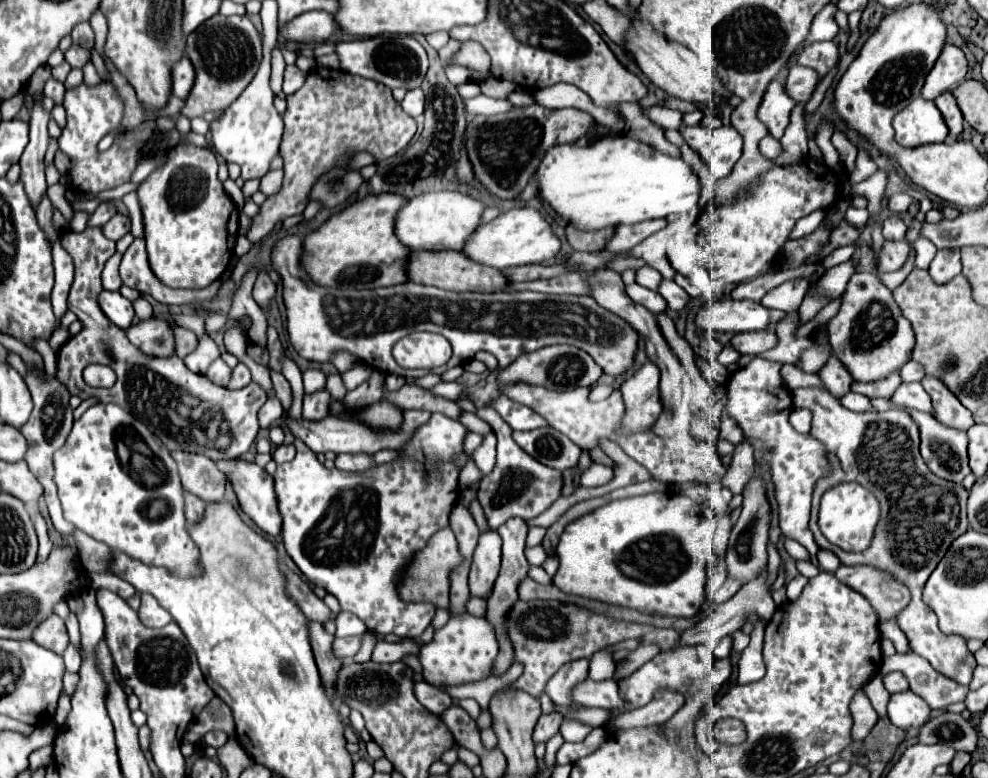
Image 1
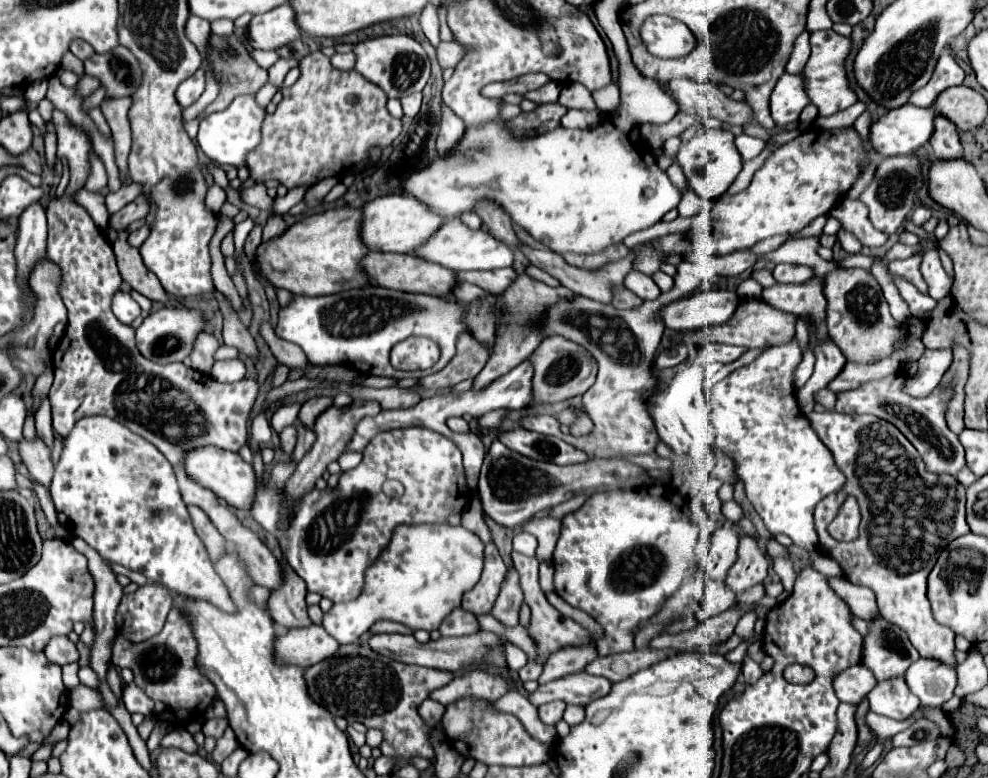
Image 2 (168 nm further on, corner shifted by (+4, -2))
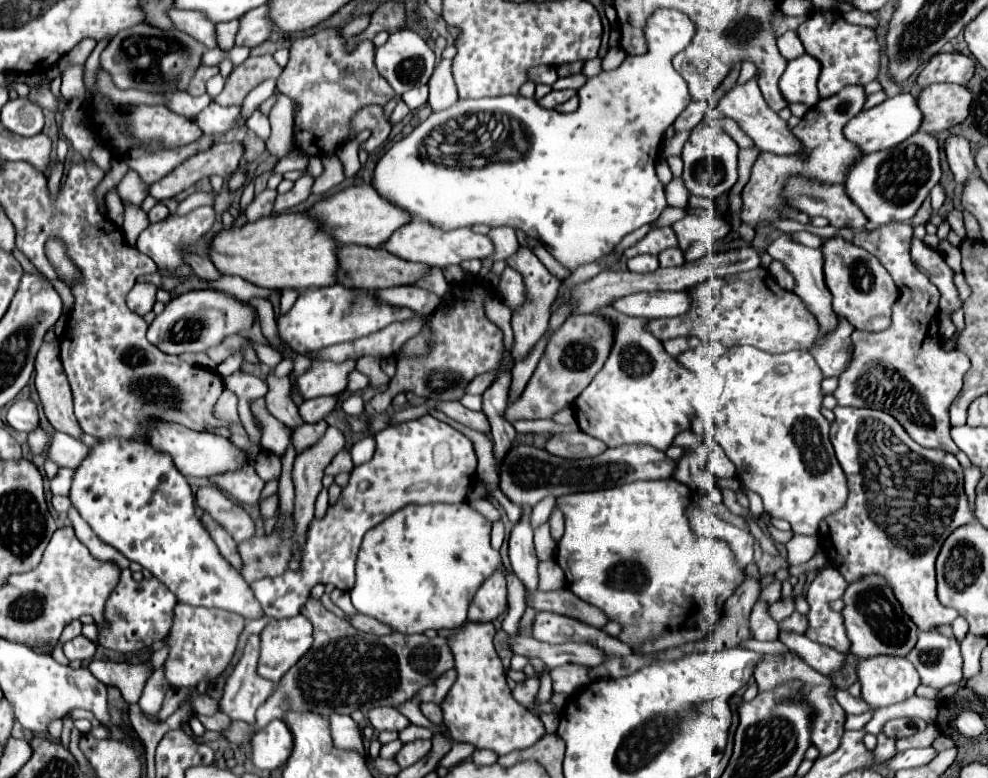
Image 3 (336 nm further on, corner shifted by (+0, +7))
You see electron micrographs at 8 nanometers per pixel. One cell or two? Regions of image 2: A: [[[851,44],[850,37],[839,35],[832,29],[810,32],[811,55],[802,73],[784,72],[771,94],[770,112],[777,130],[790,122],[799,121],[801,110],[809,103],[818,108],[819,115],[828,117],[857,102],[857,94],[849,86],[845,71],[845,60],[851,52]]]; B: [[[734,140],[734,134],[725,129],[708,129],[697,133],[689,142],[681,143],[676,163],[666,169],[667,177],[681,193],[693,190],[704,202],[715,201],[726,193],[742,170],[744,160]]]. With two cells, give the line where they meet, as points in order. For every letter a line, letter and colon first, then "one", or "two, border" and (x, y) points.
A: two, border (802, 72), (804, 89), (811, 102)
B: two, border (676, 163), (684, 176), (690, 189)

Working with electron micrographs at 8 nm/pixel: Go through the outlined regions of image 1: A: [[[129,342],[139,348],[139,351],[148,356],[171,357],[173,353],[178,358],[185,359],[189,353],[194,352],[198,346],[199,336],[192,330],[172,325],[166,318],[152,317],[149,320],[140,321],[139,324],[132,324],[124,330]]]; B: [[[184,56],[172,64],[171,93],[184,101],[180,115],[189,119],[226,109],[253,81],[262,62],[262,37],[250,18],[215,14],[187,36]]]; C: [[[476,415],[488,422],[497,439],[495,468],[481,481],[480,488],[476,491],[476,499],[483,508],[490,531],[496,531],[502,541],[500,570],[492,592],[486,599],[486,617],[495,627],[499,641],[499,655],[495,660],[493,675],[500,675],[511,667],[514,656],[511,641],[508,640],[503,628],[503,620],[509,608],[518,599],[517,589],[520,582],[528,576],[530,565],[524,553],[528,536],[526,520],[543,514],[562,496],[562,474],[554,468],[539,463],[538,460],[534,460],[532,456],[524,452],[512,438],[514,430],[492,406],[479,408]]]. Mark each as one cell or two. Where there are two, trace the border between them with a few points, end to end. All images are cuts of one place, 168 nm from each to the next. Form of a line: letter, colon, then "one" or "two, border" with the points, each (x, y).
A: two, border (172, 325), (171, 332), (174, 352)
B: two, border (184, 56), (189, 60), (194, 70), (194, 79), (184, 101)
C: two, border (525, 521), (518, 516), (510, 517), (495, 530)

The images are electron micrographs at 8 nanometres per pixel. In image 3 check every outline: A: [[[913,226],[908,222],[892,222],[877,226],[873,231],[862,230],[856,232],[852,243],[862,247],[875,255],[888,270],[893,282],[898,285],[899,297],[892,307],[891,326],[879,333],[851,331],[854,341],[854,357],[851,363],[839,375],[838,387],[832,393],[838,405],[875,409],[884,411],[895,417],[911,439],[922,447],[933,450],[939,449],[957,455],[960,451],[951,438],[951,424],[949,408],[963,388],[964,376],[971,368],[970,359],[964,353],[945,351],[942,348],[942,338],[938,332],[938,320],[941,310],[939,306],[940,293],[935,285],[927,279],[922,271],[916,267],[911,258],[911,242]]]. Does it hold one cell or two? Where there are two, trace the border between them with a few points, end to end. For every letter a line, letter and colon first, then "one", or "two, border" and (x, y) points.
A: one

